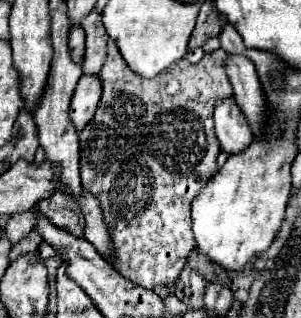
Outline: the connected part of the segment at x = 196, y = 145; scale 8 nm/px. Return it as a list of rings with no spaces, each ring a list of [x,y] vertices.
[[[113,40],[107,42],[107,58],[105,58],[105,64],[101,66],[101,72],[97,74],[99,80],[101,80],[101,86],[103,86],[103,94],[101,94],[101,100],[99,100],[99,106],[97,106],[97,112],[93,116],[93,120],[79,132],[79,144],[81,144],[81,184],[87,192],[91,192],[99,202],[101,202],[101,210],[103,210],[103,220],[107,224],[107,230],[109,230],[109,236],[111,236],[111,248],[113,248],[113,266],[115,270],[131,280],[135,286],[141,286],[141,288],[147,288],[147,290],[153,290],[157,284],[175,284],[187,264],[187,258],[189,254],[193,252],[193,234],[191,234],[191,202],[193,198],[201,192],[201,188],[213,178],[213,174],[217,174],[217,156],[219,156],[219,144],[217,144],[217,138],[215,138],[215,132],[213,132],[213,110],[217,106],[217,102],[223,102],[227,98],[233,96],[233,86],[227,78],[227,72],[225,72],[225,62],[227,62],[227,52],[223,48],[215,50],[215,52],[209,52],[205,54],[197,64],[191,64],[189,60],[181,60],[177,64],[173,64],[169,70],[163,70],[155,80],[145,80],[141,78],[139,74],[133,74],[119,50],[117,50],[117,44]]]

